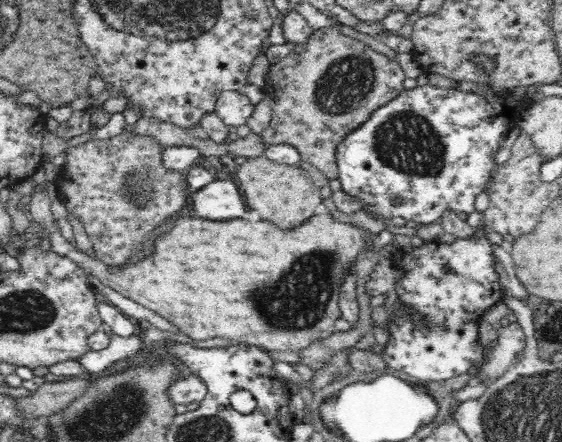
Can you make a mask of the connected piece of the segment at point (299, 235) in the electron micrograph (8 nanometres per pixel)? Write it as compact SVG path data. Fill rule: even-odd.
M48 187L44 189L34 189L34 193L30 195L30 203L28 204L29 213L32 214L34 221L44 229L44 234L50 236L51 247L50 250L54 251L58 255L69 258L73 262L76 262L78 266L84 269L85 273L91 273L92 275L101 279L105 286L112 288L115 292L118 292L123 297L128 298L146 308L156 311L160 316L167 319L170 324L179 328L182 333L190 337L192 340L208 340L215 337L222 337L227 340L236 340L237 342L259 346L261 349L269 351L296 351L300 352L302 349L310 347L316 341L321 341L333 336L334 321L341 319L341 309L339 308L340 293L344 285L344 279L348 277L349 273L352 273L352 267L355 267L356 256L360 253L362 246L364 245L365 237L368 234L368 230L364 228L358 228L350 224L338 222L334 219L334 216L330 214L330 211L320 209L316 215L309 217L298 229L276 229L276 225L268 223L268 221L246 221L242 218L232 218L232 221L214 221L206 218L200 218L197 216L181 216L180 221L176 221L176 225L168 231L168 235L162 234L160 241L156 241L156 253L140 263L134 262L124 265L124 269L118 271L108 270L102 261L92 256L89 252L81 252L77 250L68 239L65 239L60 232L58 222L54 218L52 213L52 199L50 199L50 193L48 193Z

